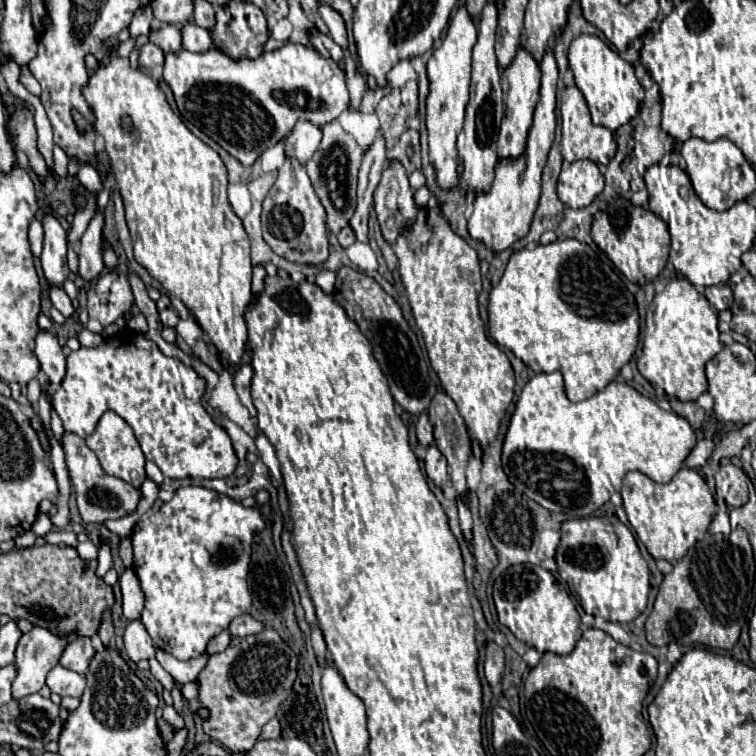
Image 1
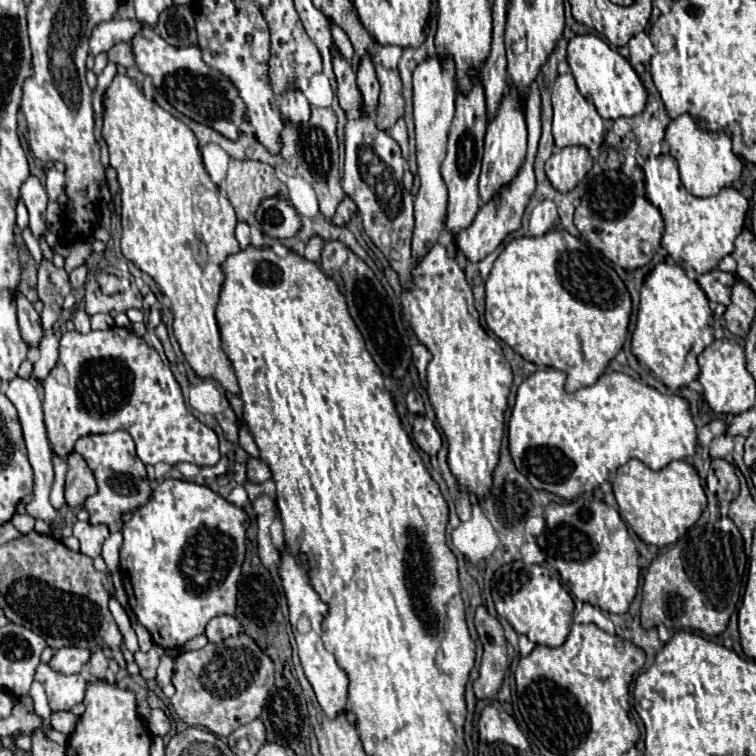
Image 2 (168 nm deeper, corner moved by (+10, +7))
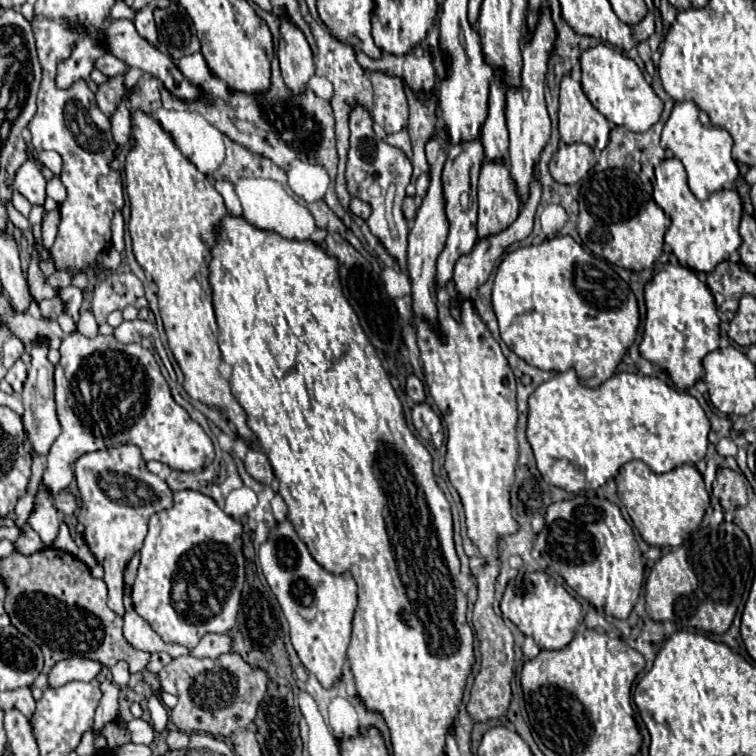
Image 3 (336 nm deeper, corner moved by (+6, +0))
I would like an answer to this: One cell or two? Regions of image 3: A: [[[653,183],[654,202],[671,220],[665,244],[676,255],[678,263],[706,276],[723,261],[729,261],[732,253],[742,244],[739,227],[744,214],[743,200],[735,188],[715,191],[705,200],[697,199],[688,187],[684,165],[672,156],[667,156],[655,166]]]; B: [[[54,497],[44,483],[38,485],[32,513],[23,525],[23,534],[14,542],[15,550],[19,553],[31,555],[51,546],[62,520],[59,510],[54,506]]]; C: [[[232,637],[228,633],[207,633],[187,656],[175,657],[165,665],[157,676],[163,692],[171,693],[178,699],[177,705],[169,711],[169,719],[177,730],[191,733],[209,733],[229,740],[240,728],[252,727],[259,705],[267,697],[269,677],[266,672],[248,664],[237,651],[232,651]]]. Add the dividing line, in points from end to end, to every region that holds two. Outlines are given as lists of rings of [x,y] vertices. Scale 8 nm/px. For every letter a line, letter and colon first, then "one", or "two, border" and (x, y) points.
A: one
B: two, border (26, 524), (41, 538), (45, 546)
C: two, border (230, 650), (214, 658), (188, 654)

